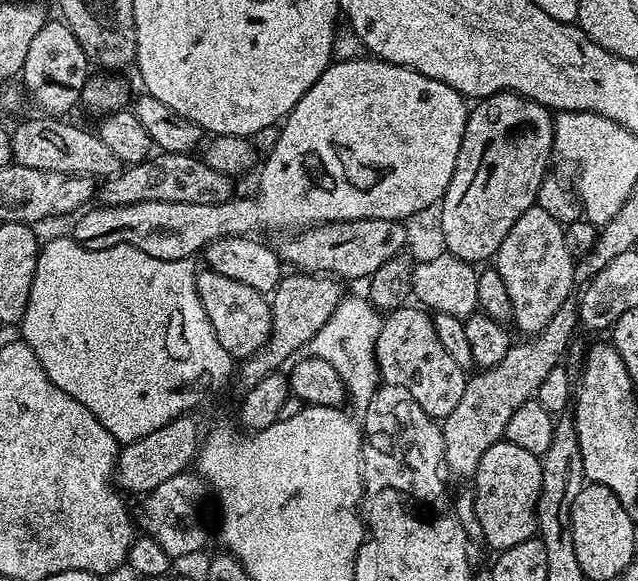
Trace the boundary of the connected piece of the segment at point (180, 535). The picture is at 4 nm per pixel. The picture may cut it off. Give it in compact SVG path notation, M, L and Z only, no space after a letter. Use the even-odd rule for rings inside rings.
M189 470L182 474L174 474L174 478L166 478L154 490L143 493L138 512L138 524L144 527L143 535L152 539L171 558L192 556L204 548L208 540L208 528L204 525L204 516L200 511L204 508L204 492L206 481L203 476Z

